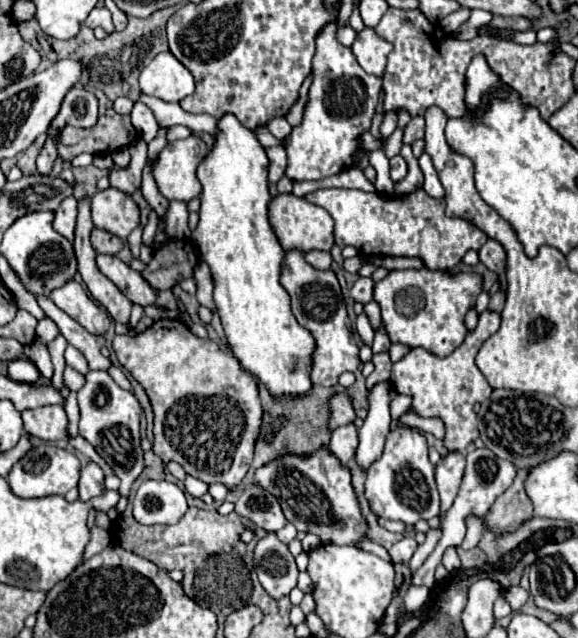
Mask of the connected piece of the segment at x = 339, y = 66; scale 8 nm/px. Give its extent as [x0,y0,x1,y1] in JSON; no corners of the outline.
[257,19,381,181]

